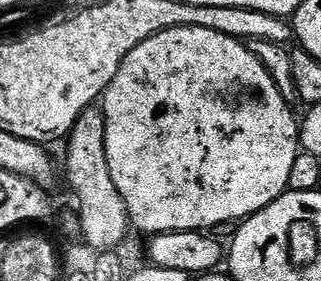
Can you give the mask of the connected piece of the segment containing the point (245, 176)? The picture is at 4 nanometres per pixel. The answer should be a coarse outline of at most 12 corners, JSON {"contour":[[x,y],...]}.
{"contour":[[154,33],[104,90],[148,237],[288,190],[300,123],[247,42]]}

